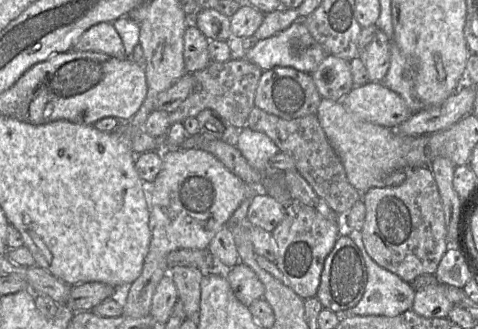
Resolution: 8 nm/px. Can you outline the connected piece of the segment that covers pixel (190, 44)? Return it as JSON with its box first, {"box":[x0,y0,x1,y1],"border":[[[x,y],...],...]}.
{"box":[184,22,210,73],"border":[[[190,22],[184,33],[184,64],[186,72],[194,73],[204,69],[210,62],[209,39]]]}

